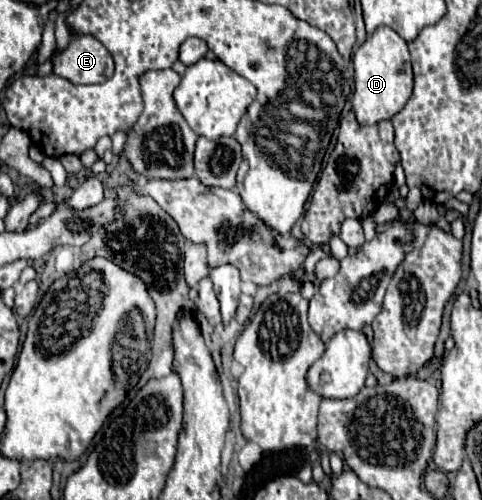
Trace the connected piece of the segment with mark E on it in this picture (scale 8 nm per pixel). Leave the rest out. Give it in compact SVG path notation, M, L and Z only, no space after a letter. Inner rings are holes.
M71 33L71 43L63 53L53 53L53 73L69 79L71 83L103 83L113 75L111 53L91 35Z

